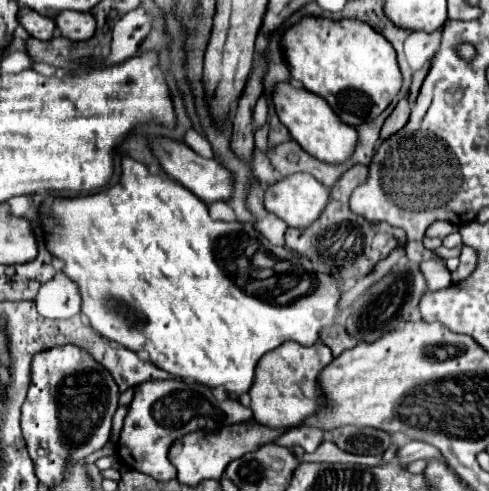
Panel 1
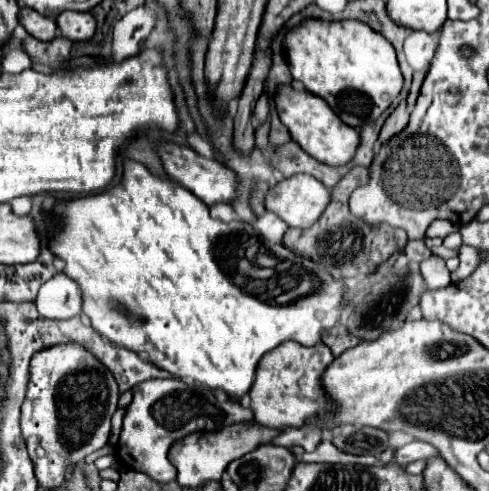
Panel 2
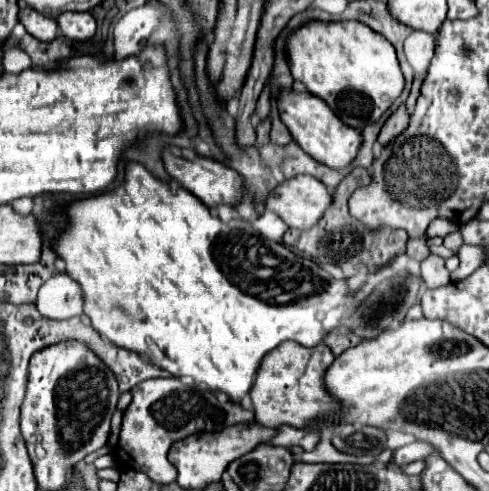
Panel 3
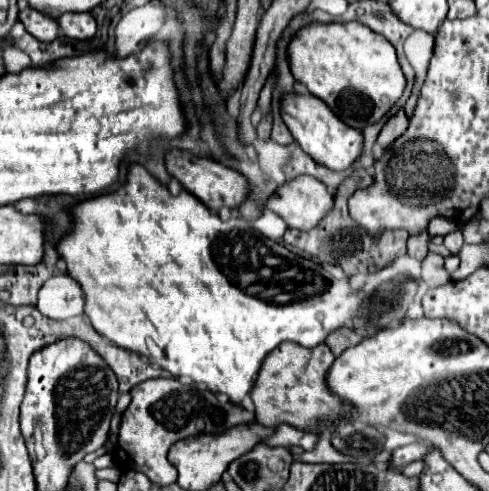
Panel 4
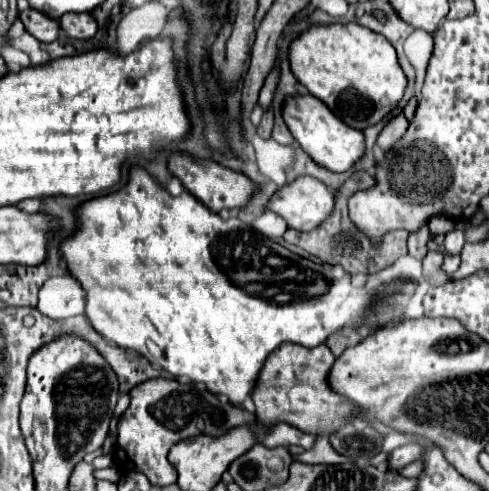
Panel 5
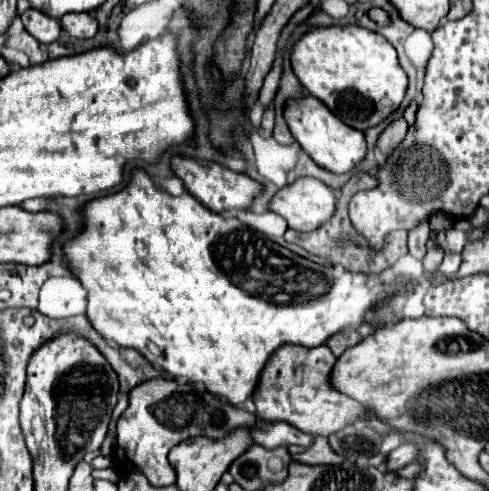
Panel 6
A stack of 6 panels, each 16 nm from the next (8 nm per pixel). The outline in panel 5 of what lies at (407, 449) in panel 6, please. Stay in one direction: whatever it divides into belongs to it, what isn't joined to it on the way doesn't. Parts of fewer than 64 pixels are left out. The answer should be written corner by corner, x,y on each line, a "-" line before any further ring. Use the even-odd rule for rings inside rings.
416,444
400,446
400,448
390,452
390,456
388,456
388,470
400,470
406,464
414,462
416,456
420,456
420,448
416,448

